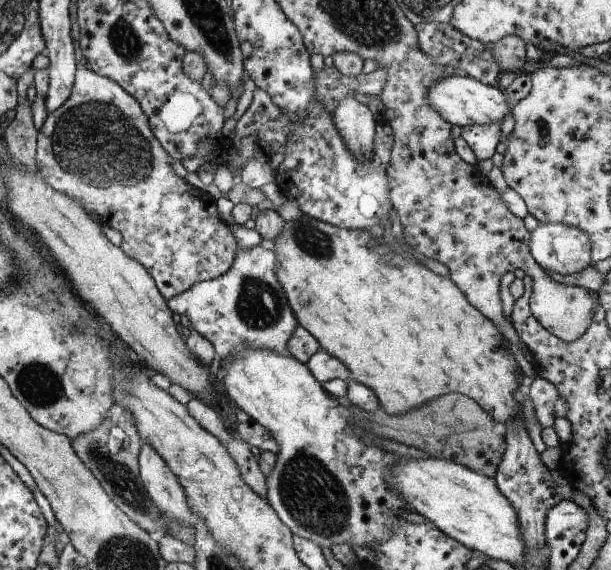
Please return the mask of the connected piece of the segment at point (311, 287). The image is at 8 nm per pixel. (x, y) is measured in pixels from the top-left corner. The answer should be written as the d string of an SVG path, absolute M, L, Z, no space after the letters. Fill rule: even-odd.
M303 214L298 220L285 222L282 232L271 246L279 260L277 277L287 294L292 310L295 311L296 316L299 318L300 326L303 326L318 340L322 350L326 351L330 356L336 356L340 362L343 362L348 367L351 374L350 378L369 386L376 393L380 410L384 411L385 414L403 415L404 413L412 413L418 409L418 406L422 406L422 404L426 404L426 402L430 402L430 400L434 400L438 396L444 396L448 392L460 392L460 394L470 396L472 400L476 400L502 429L510 422L520 418L520 404L514 399L514 392L520 386L519 377L521 374L517 369L520 368L523 372L523 366L515 361L510 351L504 349L505 340L498 327L494 326L491 320L488 320L477 308L474 308L468 302L468 299L462 294L456 284L450 280L450 277L437 275L415 260L405 260L399 256L381 256L381 258L378 258L372 252L372 248L370 248L370 244L376 245L376 238L370 236L370 232L364 229L341 229L331 223L325 223ZM384 258L398 260L394 264L398 264L397 268L402 265L404 272L390 270L392 266L386 264Z

